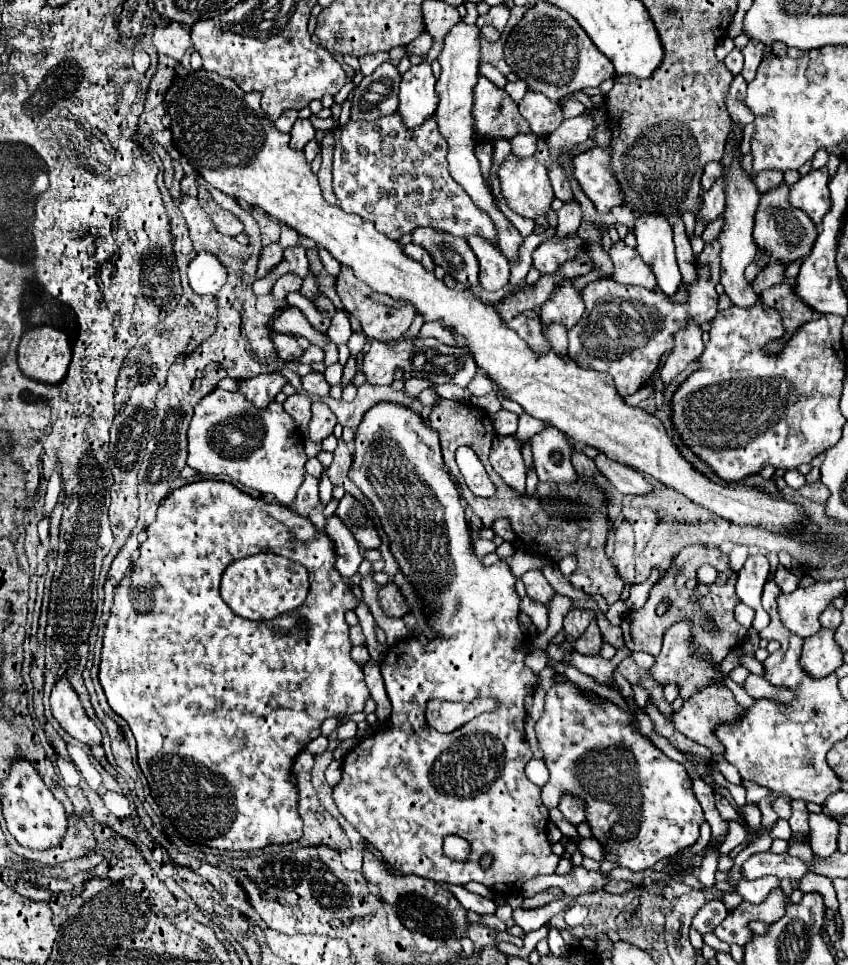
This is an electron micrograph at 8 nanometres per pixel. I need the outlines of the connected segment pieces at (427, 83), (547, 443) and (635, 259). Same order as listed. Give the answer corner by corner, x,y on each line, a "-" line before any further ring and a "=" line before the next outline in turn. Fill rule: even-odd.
425,60
417,66
411,66
401,80
399,92
399,112
407,128
415,128
423,124
425,118
433,116
437,110
437,78
433,76
431,64
=
547,426
533,438
533,466
539,482
573,484
577,478
571,466
571,442
557,428
=
617,242
609,250
611,262
613,262
613,280
619,284
635,284
643,288
655,288
655,276
653,270
637,256
635,248
625,246
623,242

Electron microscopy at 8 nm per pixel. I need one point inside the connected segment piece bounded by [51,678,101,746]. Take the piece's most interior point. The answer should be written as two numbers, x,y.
67,709

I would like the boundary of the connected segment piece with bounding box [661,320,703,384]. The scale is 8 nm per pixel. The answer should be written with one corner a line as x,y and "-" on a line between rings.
687,320
687,324
681,330
677,330
675,348
667,356
667,362
661,372
663,384
669,384
689,362
699,358
699,354
703,352
701,336
703,336
703,330
695,320

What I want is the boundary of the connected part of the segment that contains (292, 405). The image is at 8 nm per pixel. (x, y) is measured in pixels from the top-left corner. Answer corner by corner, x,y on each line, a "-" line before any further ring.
293,394
293,396
289,396
285,400
283,408
295,420
295,424
297,424
299,430
307,428
309,420
311,420
311,410
309,410
311,402
309,402
309,398
305,394

